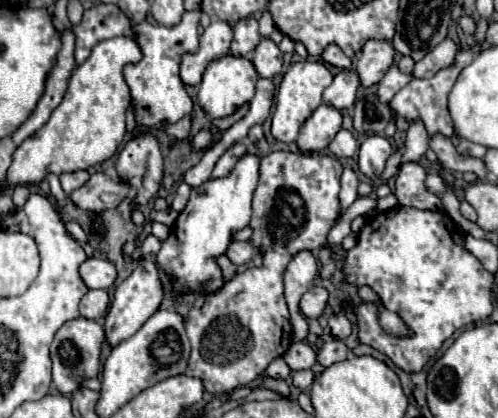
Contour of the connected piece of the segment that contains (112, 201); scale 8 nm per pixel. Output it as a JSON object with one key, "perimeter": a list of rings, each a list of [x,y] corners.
{"perimeter":[[[100,171],[92,175],[84,187],[72,191],[70,199],[78,209],[100,213],[118,207],[118,203],[126,199],[128,191],[130,187],[126,183],[120,183],[120,179],[108,179],[108,175]]]}

